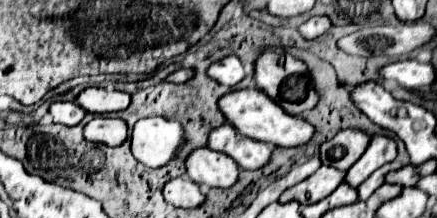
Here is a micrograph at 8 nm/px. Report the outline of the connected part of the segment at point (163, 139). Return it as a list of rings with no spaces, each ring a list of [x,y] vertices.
[[[163,117],[139,119],[131,135],[131,151],[135,159],[151,169],[163,167],[175,155],[181,143],[183,131],[179,123]]]

